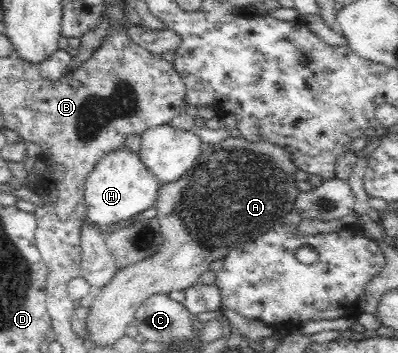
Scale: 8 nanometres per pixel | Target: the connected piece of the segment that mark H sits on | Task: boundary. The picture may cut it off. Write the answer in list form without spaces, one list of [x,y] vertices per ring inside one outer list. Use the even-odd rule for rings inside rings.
[[[124,145],[121,149],[104,155],[88,175],[85,186],[85,217],[98,226],[120,223],[132,215],[154,207],[160,187],[158,179],[140,160],[140,153],[132,152]]]

